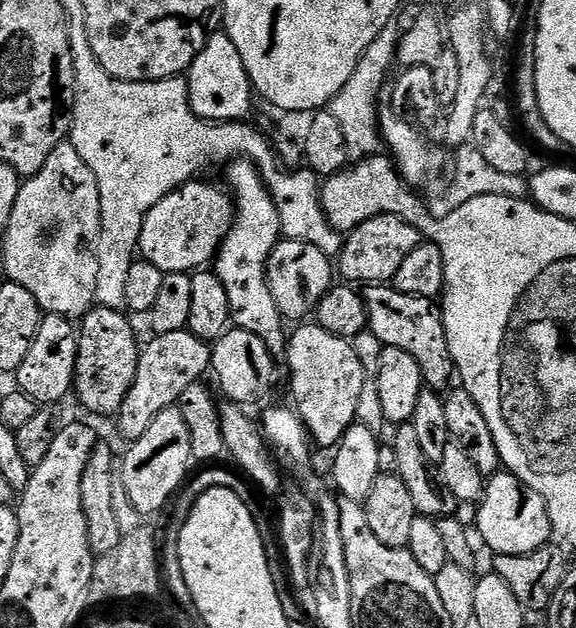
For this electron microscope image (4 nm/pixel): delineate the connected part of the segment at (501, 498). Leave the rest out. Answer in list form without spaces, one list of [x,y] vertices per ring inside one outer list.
[[[502,470],[489,477],[485,481],[486,493],[477,505],[478,519],[476,531],[482,535],[482,540],[491,548],[491,553],[499,556],[515,556],[516,554],[528,554],[537,548],[547,547],[549,536],[552,536],[550,527],[550,515],[546,509],[544,498],[534,488],[529,488],[523,480],[518,480],[509,471]]]

